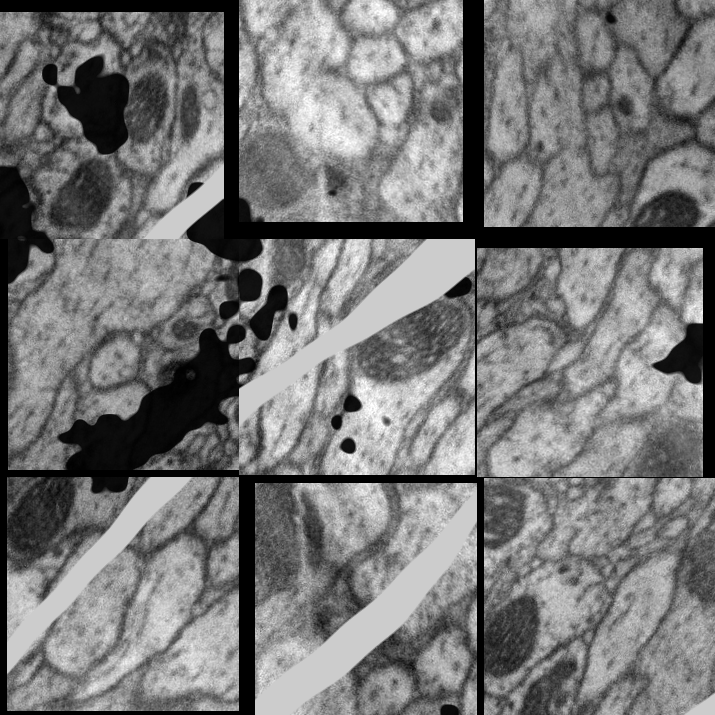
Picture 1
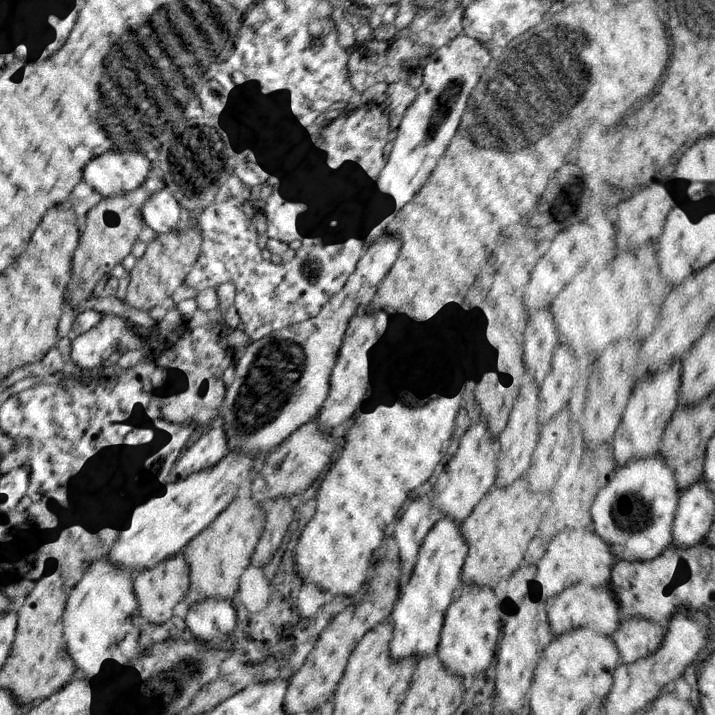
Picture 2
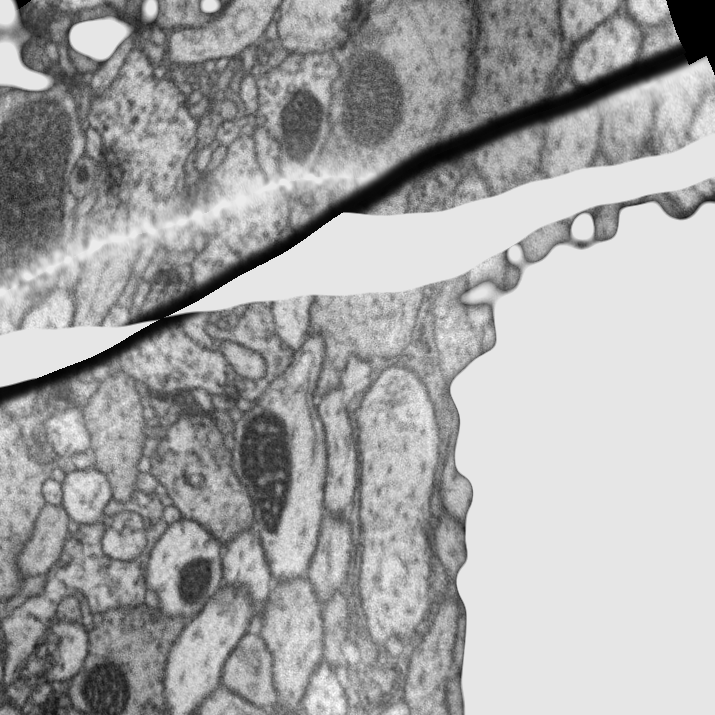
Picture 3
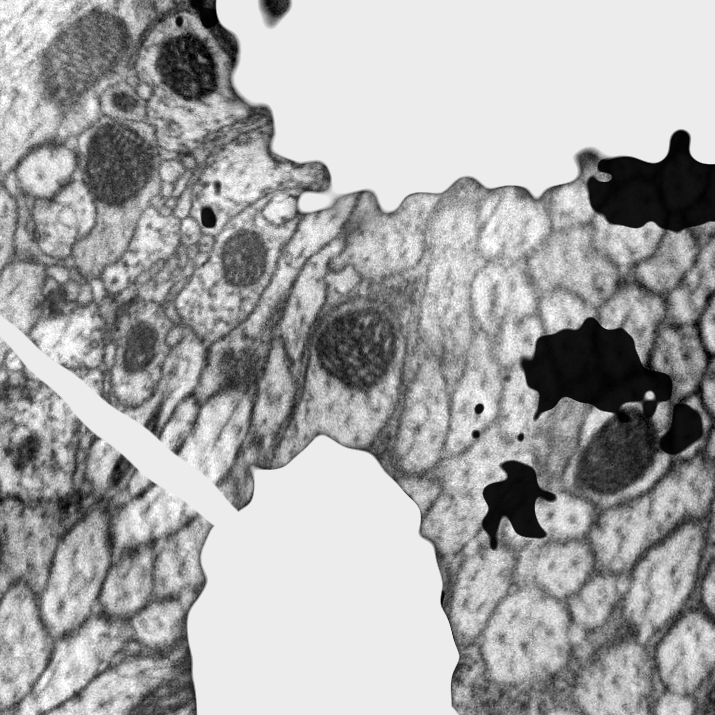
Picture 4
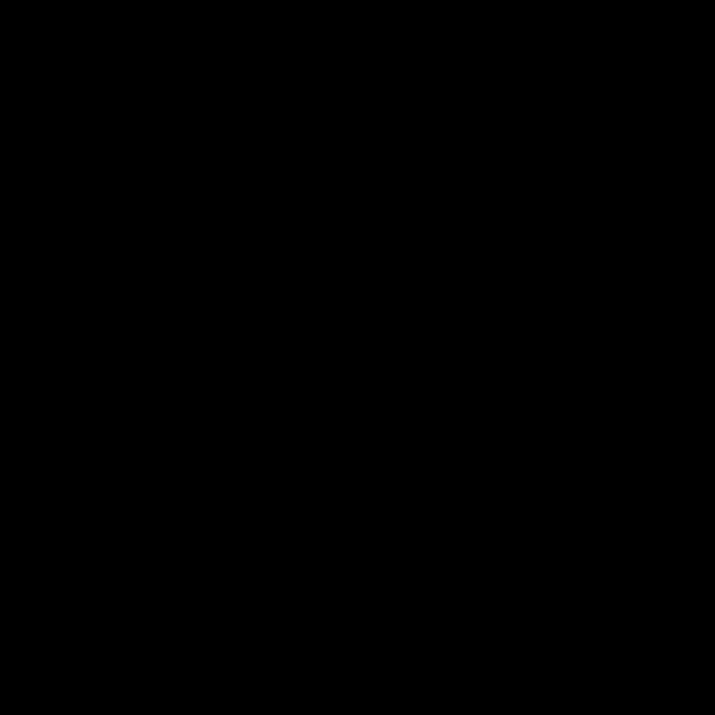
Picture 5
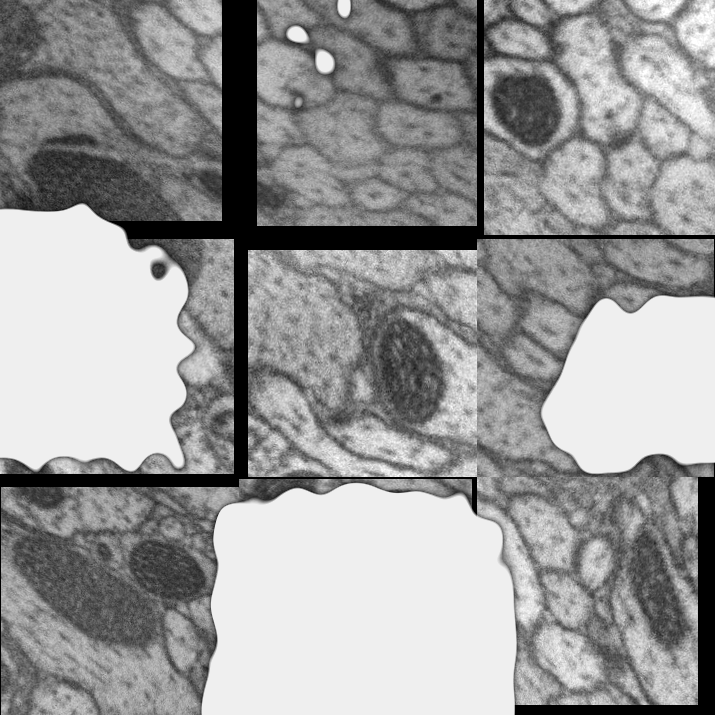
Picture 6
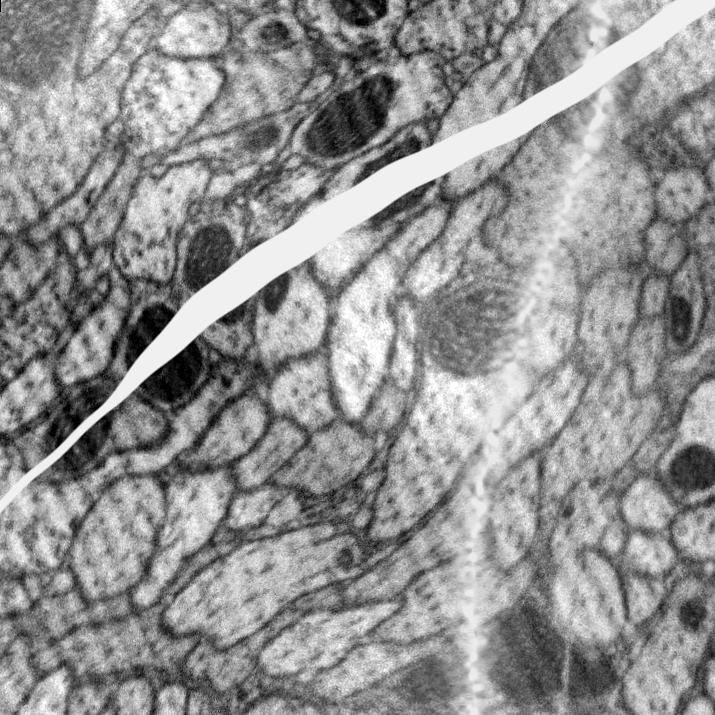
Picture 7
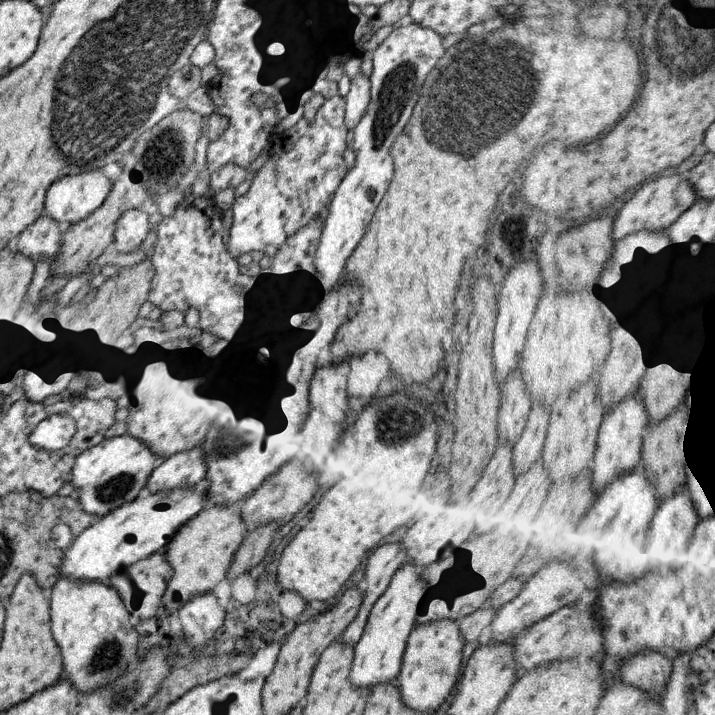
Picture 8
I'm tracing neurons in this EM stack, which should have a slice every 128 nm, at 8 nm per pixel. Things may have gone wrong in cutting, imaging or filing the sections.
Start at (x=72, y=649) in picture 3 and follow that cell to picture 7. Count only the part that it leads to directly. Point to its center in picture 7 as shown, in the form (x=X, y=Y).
(x=91, y=350)

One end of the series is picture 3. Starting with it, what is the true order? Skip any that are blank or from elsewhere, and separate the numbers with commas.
3, 8, 2, 6, 4, 1, 7

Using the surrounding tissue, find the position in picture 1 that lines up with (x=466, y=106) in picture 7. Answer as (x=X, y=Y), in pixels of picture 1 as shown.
(x=630, y=597)

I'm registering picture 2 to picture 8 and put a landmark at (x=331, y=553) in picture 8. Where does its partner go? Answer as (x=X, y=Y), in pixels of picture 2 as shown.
(x=341, y=545)

